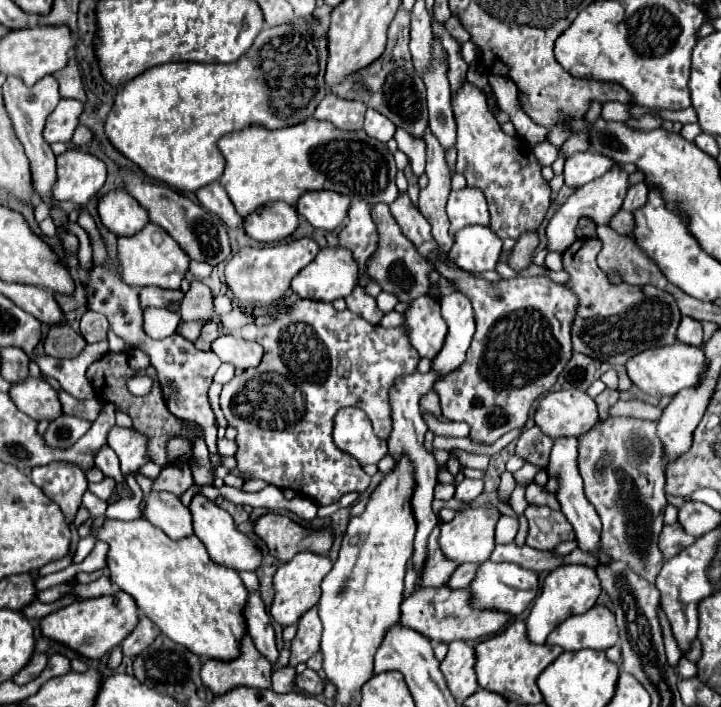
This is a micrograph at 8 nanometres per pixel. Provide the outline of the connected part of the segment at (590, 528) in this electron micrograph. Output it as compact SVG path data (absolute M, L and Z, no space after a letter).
M555 438L553 450L551 450L551 460L547 466L547 472L559 478L559 492L557 492L557 500L561 504L561 512L567 516L567 520L571 522L575 534L577 534L577 548L583 552L589 552L597 558L597 564L609 564L611 556L607 552L603 552L601 544L599 544L599 536L601 536L601 520L595 512L595 508L589 504L589 500L583 494L583 480L579 476L577 470L577 438Z

